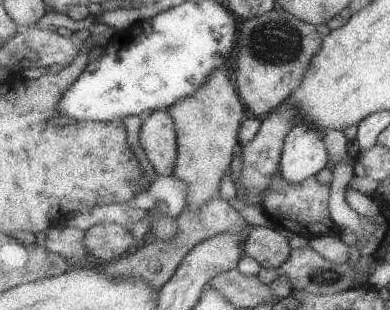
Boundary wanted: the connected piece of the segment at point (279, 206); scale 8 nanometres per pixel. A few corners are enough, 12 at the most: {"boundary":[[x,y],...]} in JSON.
{"boundary":[[279,169],[264,209],[309,239],[333,234],[332,183]]}

